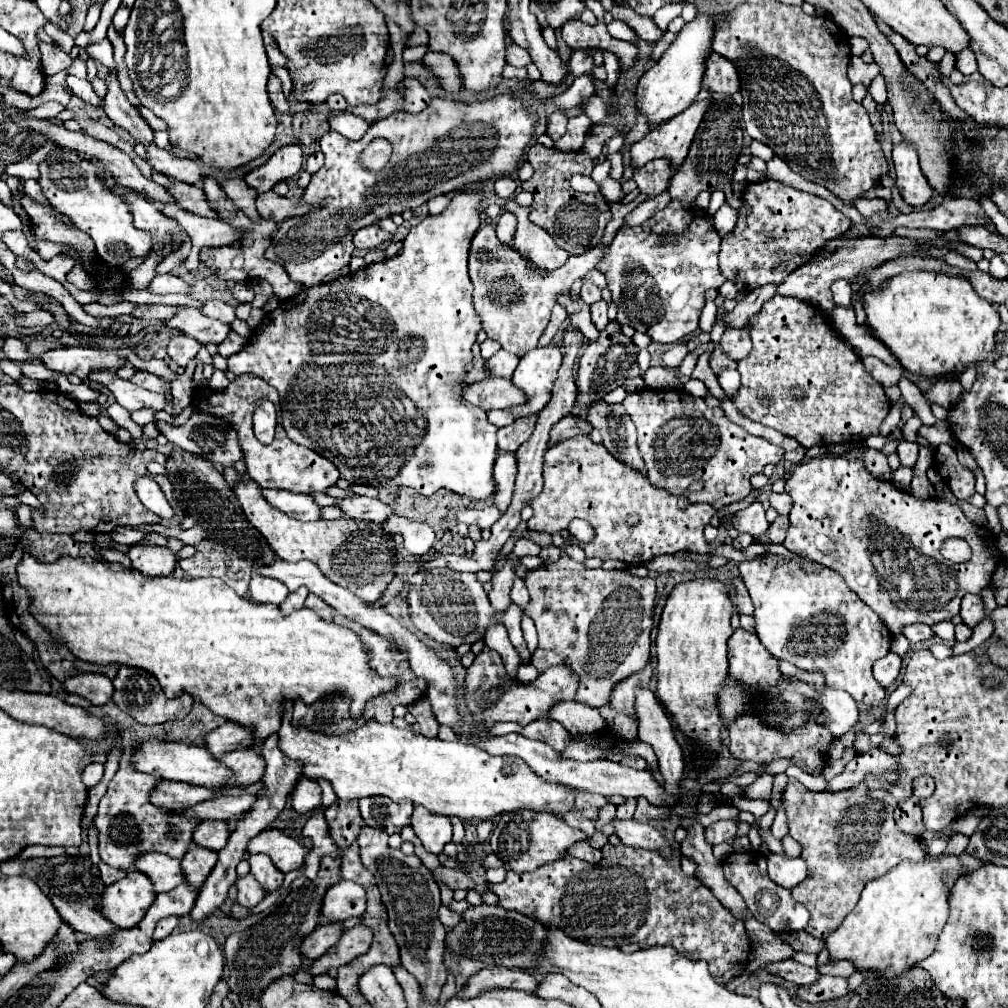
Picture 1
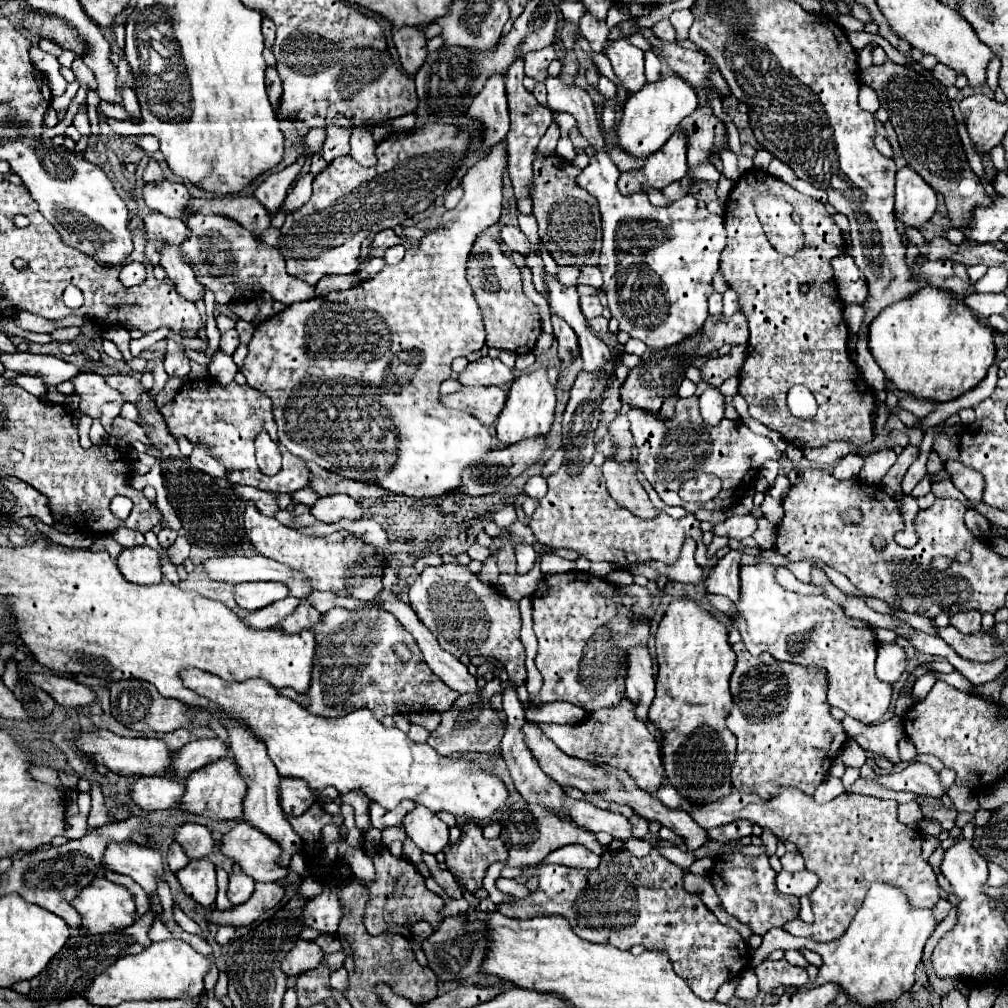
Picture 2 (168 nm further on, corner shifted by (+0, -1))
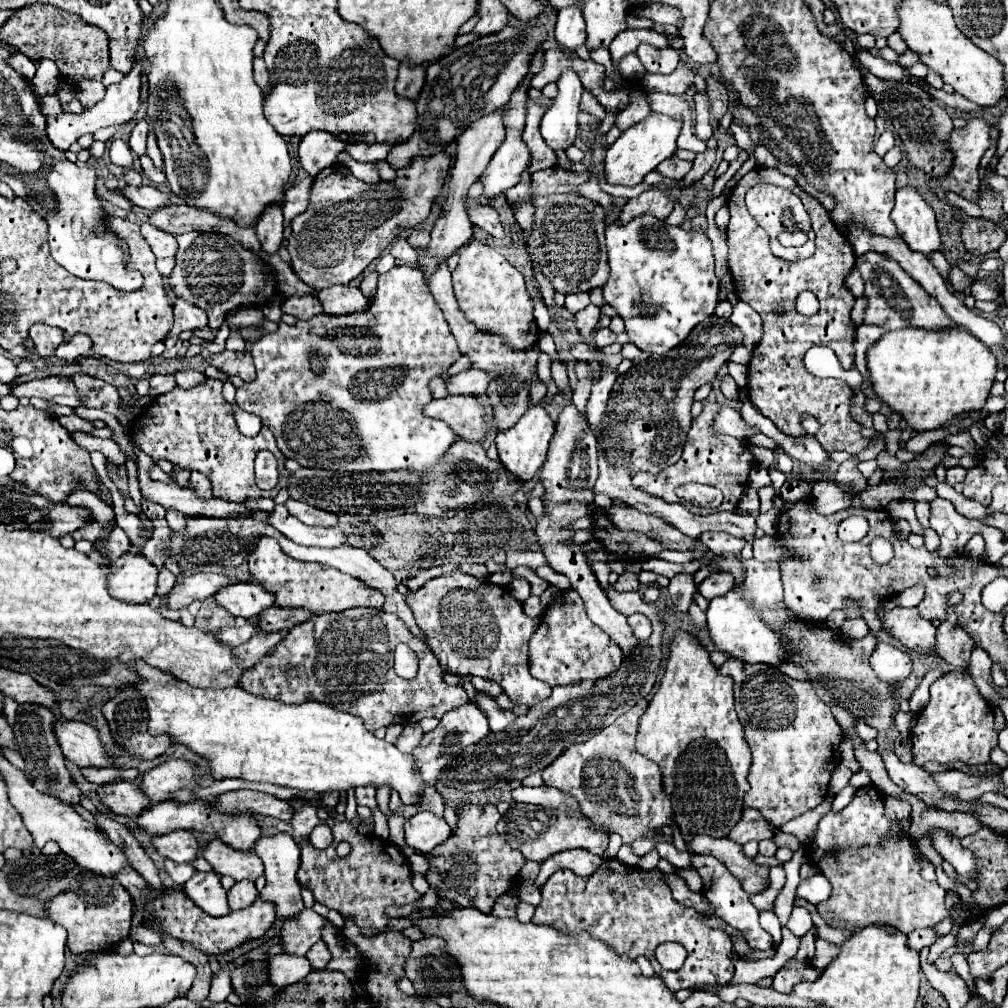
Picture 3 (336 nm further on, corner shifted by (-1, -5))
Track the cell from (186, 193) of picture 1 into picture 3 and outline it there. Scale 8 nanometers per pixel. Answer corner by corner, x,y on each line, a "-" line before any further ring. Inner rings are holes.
122,186
122,188
118,188
118,192
124,198
128,198
134,206
138,206
146,212
154,212
168,204
168,194
160,192
154,186

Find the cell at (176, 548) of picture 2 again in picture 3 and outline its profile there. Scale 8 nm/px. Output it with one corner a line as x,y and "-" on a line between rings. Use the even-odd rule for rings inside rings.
162,568
162,572
160,572
160,576
158,576
158,588
156,588
156,596
164,596
164,594
168,594
170,590
172,590
172,586
174,586
174,582
176,582
176,578
166,570
166,568

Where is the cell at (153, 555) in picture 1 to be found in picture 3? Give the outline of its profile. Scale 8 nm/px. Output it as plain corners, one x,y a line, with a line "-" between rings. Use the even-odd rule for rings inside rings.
122,554
108,566
108,592
128,604
148,604
156,594
158,568
142,554

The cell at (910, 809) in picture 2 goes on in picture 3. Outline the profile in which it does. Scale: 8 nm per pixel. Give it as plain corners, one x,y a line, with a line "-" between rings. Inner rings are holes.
886,798
884,800
884,806
886,806
886,816
890,820
906,820
910,818
910,802
908,800
900,800
900,798

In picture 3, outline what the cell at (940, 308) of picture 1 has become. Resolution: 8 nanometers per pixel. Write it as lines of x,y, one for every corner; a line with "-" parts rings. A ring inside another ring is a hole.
902,328
886,332
868,354
870,384
876,396
906,420
914,432
936,430
956,416
984,408
996,376
996,358
966,330
932,332

